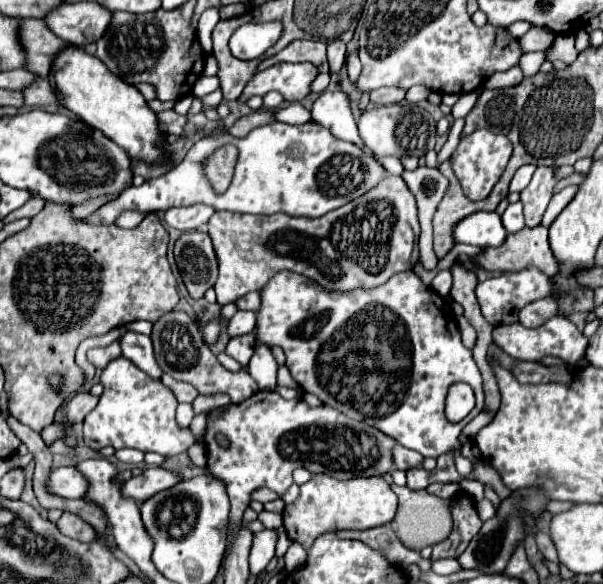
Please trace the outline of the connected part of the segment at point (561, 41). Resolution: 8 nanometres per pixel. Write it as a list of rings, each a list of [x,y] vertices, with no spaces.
[[[556,34],[554,44],[546,52],[548,62],[562,60],[566,64],[572,64],[576,60],[576,56],[578,56],[578,50],[574,48],[574,36],[572,34]]]

